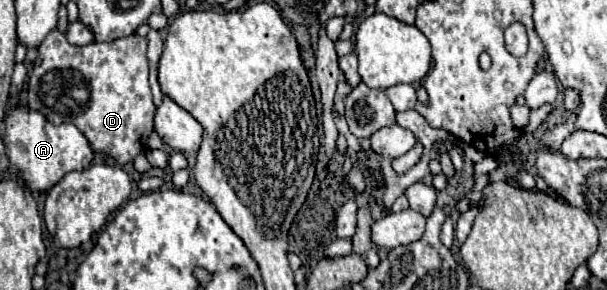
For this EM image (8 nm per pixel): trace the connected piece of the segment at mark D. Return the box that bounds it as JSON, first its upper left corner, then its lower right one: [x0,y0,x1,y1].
[29,28,155,164]

